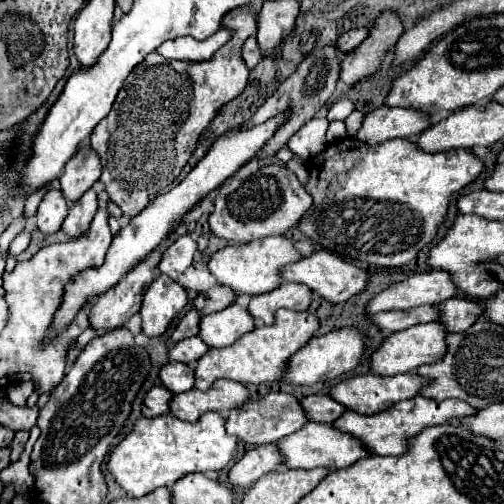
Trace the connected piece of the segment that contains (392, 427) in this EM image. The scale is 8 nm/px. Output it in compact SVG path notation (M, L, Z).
M416 396L416 398L404 400L404 402L396 404L396 406L392 406L392 410L384 410L384 412L372 414L372 416L362 416L362 414L346 410L332 426L338 428L340 432L352 434L358 442L364 442L364 448L370 454L376 454L376 456L400 456L400 454L406 452L408 438L418 434L422 428L444 424L444 422L454 422L460 416L468 416L468 414L474 414L474 412L476 410L470 404L462 402L462 400L434 402L434 400Z

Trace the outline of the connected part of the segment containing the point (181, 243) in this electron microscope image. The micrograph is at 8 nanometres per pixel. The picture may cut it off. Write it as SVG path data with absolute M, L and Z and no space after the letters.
M184 234L180 236L164 254L162 254L162 260L158 264L160 272L170 276L170 278L178 278L178 274L182 274L194 260L194 252L196 252L196 242Z

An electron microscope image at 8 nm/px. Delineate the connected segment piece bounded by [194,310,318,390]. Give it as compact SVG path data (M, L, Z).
M278 310L276 322L272 326L254 328L244 338L238 338L232 346L226 348L212 348L200 362L194 366L194 388L208 390L214 380L222 376L230 376L230 380L242 384L266 384L276 382L282 374L286 360L300 350L318 330L318 318L310 312L292 312L292 310Z

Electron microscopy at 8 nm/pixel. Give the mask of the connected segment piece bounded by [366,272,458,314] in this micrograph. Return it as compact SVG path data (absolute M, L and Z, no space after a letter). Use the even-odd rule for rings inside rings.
M424 272L410 276L398 284L388 286L376 294L368 304L366 312L376 314L382 310L408 310L424 304L438 304L458 294L450 274L446 272Z

